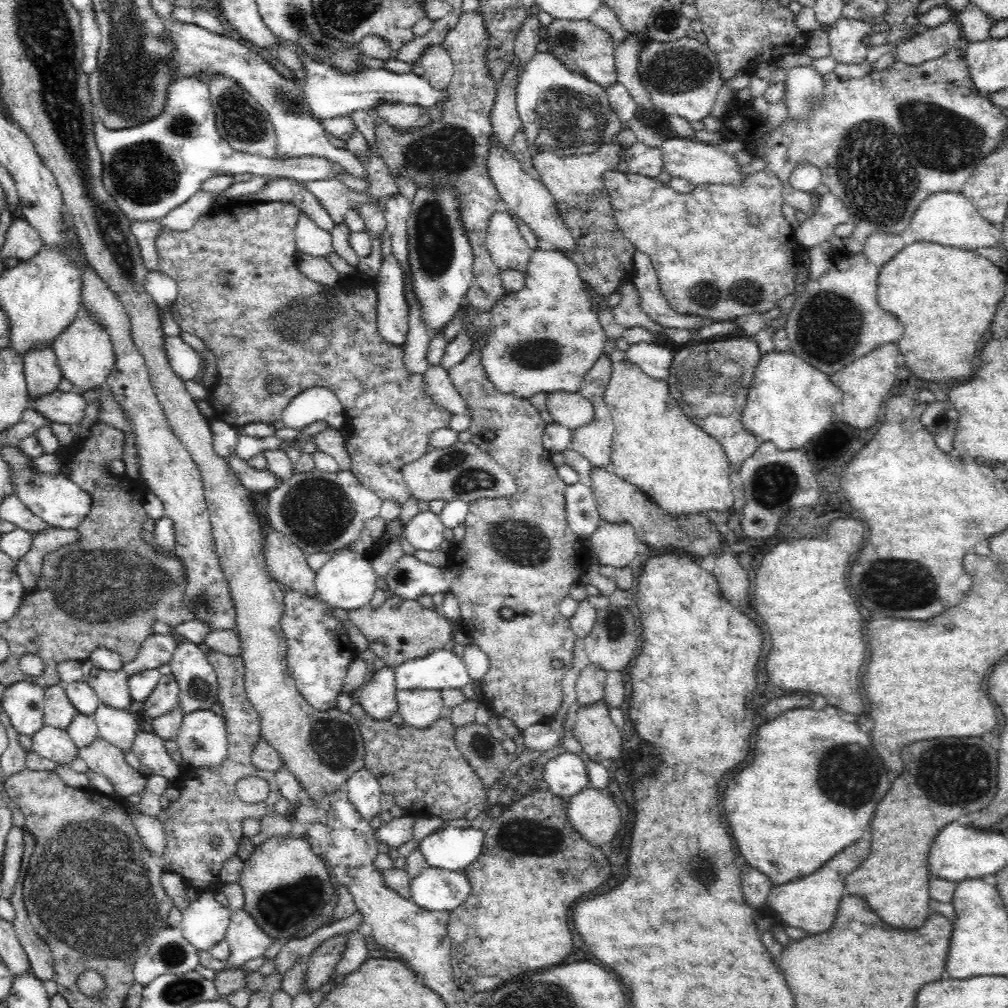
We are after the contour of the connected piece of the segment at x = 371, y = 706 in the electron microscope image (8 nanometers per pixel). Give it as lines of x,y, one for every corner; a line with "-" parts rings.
384,666
379,670
372,670
370,680
351,696
358,696
365,714
372,719
389,720
398,708
395,669

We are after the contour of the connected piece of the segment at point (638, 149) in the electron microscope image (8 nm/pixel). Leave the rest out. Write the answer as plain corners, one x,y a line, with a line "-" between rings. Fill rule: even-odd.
637,141
633,146
624,148
623,158
628,165
628,172
657,178
664,170
661,148
650,148

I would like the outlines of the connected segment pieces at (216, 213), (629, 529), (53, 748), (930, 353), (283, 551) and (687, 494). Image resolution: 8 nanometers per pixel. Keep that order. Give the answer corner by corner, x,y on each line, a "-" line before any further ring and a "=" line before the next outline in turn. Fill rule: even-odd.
234,201
217,206
212,209
203,206
202,216
194,222
192,228
180,232
171,228
164,228
156,239
156,254
158,255
157,270
173,278
178,285
178,296
176,302
171,306
172,318
179,324
182,331
190,333
200,340
214,354
218,364
217,383
210,390
210,402
215,411
214,418
218,421
226,422
230,426
240,427
249,423
264,422
272,425
275,421
281,420
282,412
300,392
316,387
324,386
328,388
339,399
342,404
346,427
349,428
350,437
345,437
344,447
349,452
351,458
351,471
355,478
369,490
372,490
382,501
390,500
398,502
398,505
404,506
408,498
411,497
411,491
401,470
405,464
414,462
418,457
424,456
431,450
429,438
436,430
450,427
450,420
454,413
438,407
438,404
428,395
426,383
424,383
424,374
410,373
406,368
406,359
404,359
404,350
401,346
386,343
378,330
377,304
378,295
374,285
374,277
369,276
369,283
366,283
362,277
343,276
340,278
338,286
322,285
319,282
310,280
307,276
300,273
295,264
295,234
294,228
298,220
300,209
291,202
282,201
-
273,377
280,377
286,385
286,392
273,396
267,390
267,381
=
602,521
588,539
601,565
620,568
630,564
630,560
638,554
638,537
635,528
628,522
=
44,724
31,737
31,750
58,765
70,765
79,757
79,748
64,729
=
915,240
879,269
877,301
904,326
896,344
908,370
918,378
940,382
972,376
978,342
1004,292
1002,269
976,251
=
276,531
270,532
263,543
268,570
276,581
286,584
300,595
318,597
315,572
300,548
=
626,358
613,363
612,376
603,399
612,414
614,428
610,468
622,480
634,484
671,516
706,514
708,510
732,511
734,495
728,479
727,454
713,436
701,430
682,413
669,394
667,381
656,381
644,375
642,368

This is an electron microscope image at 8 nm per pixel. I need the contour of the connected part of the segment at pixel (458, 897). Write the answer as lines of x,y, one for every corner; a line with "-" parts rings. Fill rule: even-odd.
429,867
410,880
411,901
420,908
451,913
472,893
464,871

